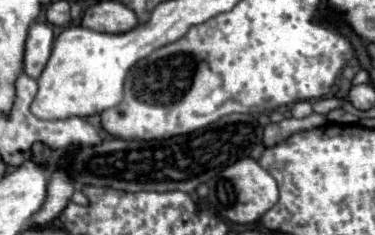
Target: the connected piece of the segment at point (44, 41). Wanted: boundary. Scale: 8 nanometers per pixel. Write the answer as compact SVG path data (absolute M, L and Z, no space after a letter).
M34 23L28 29L26 49L24 49L24 73L32 79L38 79L52 51L52 29L48 23Z

